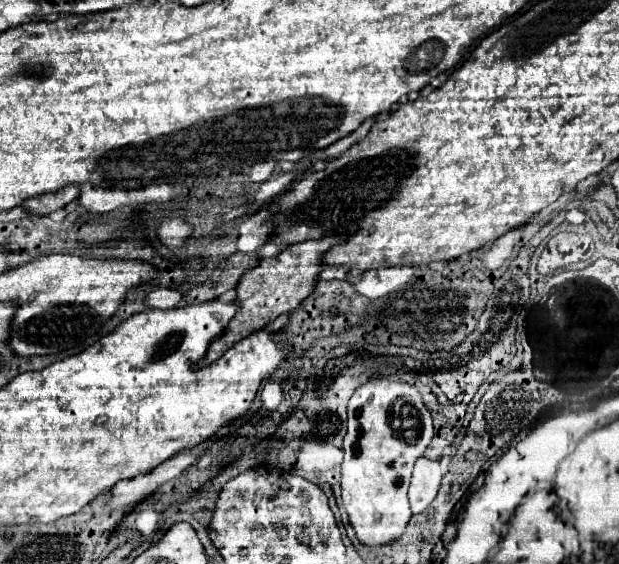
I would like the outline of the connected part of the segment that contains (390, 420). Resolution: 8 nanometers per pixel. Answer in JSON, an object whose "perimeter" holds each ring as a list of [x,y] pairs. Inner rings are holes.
{"perimeter":[[[373,379],[361,385],[347,403],[347,415],[341,475],[343,505],[359,541],[381,547],[397,539],[409,523],[407,487],[415,461],[433,439],[431,415],[417,387],[389,379]]]}

